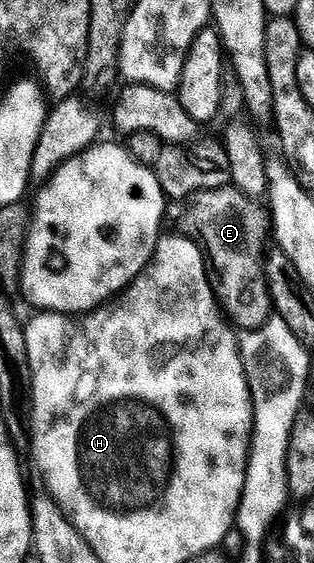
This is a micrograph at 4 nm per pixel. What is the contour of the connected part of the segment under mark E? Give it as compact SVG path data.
M235 186L218 189L206 189L195 192L187 201L188 209L184 212L186 235L196 241L208 265L212 290L216 300L220 303L220 311L237 329L251 330L261 328L273 315L274 307L271 290L264 271L265 257L260 250L260 238L270 232L270 216L257 201L251 200L246 194L239 192Z

